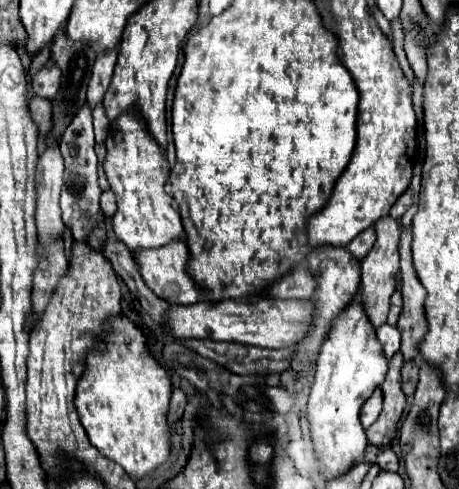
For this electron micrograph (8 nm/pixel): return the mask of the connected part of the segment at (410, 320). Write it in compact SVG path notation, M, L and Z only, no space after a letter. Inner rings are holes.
M402 227L398 251L400 251L400 285L402 285L400 291L402 291L404 305L398 319L398 331L402 333L400 351L406 361L418 355L418 343L426 333L426 317L424 317L426 291L412 267L410 239L412 239L412 227Z

